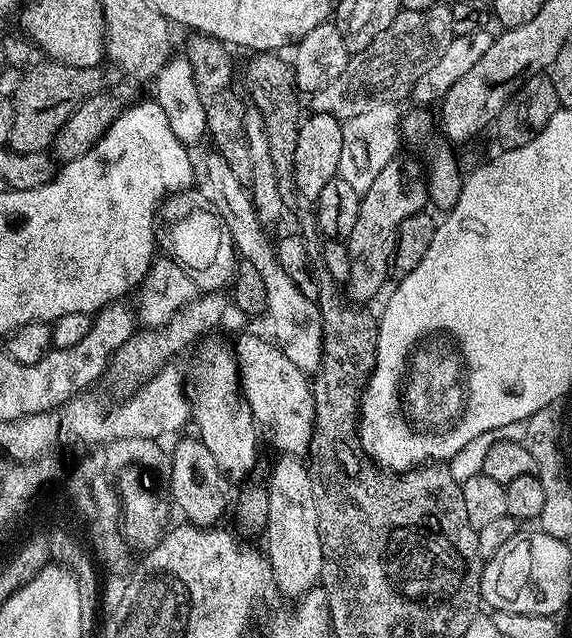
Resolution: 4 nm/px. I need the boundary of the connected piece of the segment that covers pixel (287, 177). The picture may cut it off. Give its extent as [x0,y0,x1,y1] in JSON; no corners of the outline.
[246,52,304,203]

